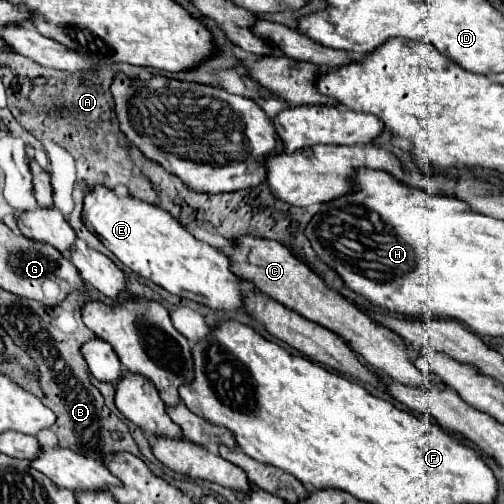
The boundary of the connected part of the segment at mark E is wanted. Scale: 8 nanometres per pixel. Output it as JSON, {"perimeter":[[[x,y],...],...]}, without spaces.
{"perimeter":[[[96,186],[92,192],[86,194],[84,198],[84,210],[82,210],[82,220],[84,226],[130,270],[134,270],[138,276],[152,280],[154,284],[162,286],[170,294],[176,294],[186,300],[194,300],[198,304],[204,304],[212,310],[244,310],[244,292],[252,290],[256,292],[256,286],[240,276],[236,276],[230,270],[230,258],[220,252],[218,248],[194,238],[170,212],[146,204],[138,198],[118,198],[110,188]]]}

